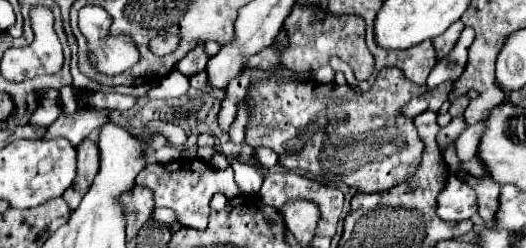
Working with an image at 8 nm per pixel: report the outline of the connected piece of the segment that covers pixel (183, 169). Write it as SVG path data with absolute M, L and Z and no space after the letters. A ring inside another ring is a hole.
M180 158L168 164L160 162L150 162L138 176L136 184L150 188L154 194L154 206L166 206L172 208L178 214L178 222L188 228L204 230L208 226L208 214L210 214L210 198L216 192L224 192L224 195L231 200L239 196L242 192L234 182L234 172L232 168L226 170L212 170L210 164L202 160L190 160L190 158Z

